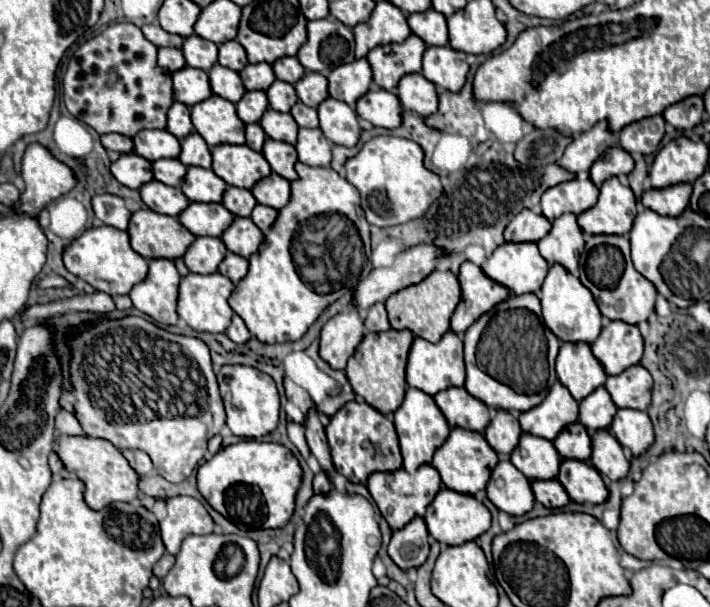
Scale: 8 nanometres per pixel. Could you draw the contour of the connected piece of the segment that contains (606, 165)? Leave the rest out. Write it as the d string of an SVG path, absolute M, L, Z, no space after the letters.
M612 146L608 152L604 152L590 168L590 178L596 186L602 186L602 182L610 176L622 176L630 174L634 170L632 156L622 146Z

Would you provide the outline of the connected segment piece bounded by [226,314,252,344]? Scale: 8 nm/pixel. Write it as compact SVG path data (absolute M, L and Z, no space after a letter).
M238 314L232 316L232 324L230 324L230 328L226 330L226 334L228 334L228 338L234 340L236 344L244 344L244 342L248 342L248 338L252 336L250 330L246 328L244 320L242 320Z

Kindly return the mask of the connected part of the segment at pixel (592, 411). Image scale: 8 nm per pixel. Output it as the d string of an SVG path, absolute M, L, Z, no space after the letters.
M600 386L594 392L590 392L586 398L580 400L578 422L584 424L588 432L596 432L596 430L608 428L612 424L616 410L618 408L612 402L608 390L604 386Z

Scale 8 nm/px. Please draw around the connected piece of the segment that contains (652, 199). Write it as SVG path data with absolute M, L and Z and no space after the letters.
M686 182L672 184L666 188L650 188L642 192L642 204L646 208L656 210L658 214L676 216L688 208L690 194L692 194L692 186Z

